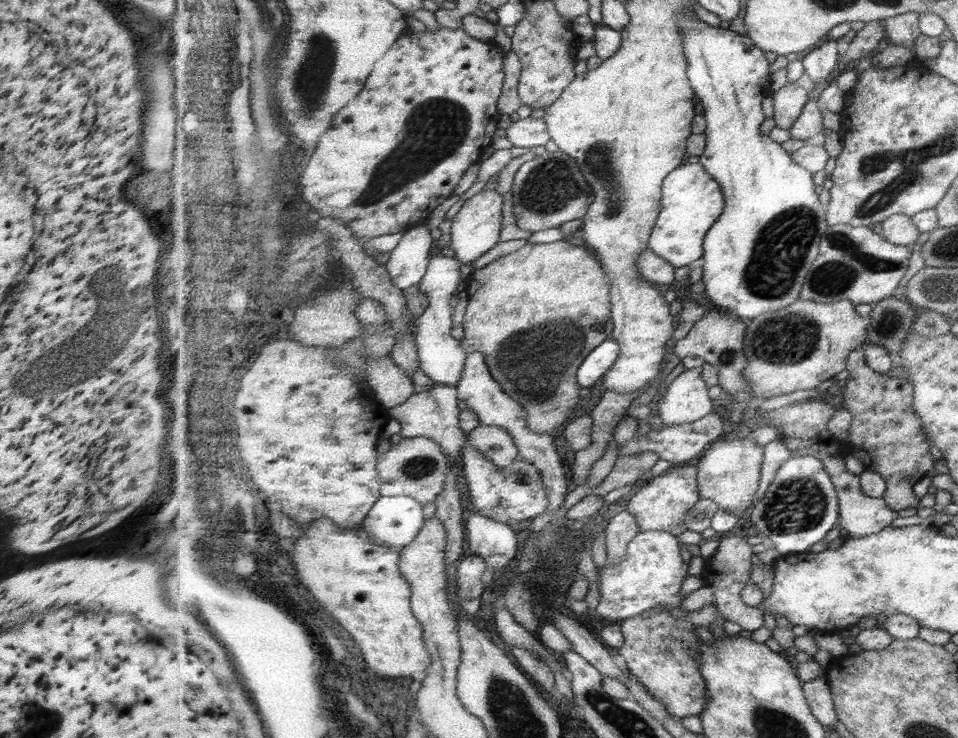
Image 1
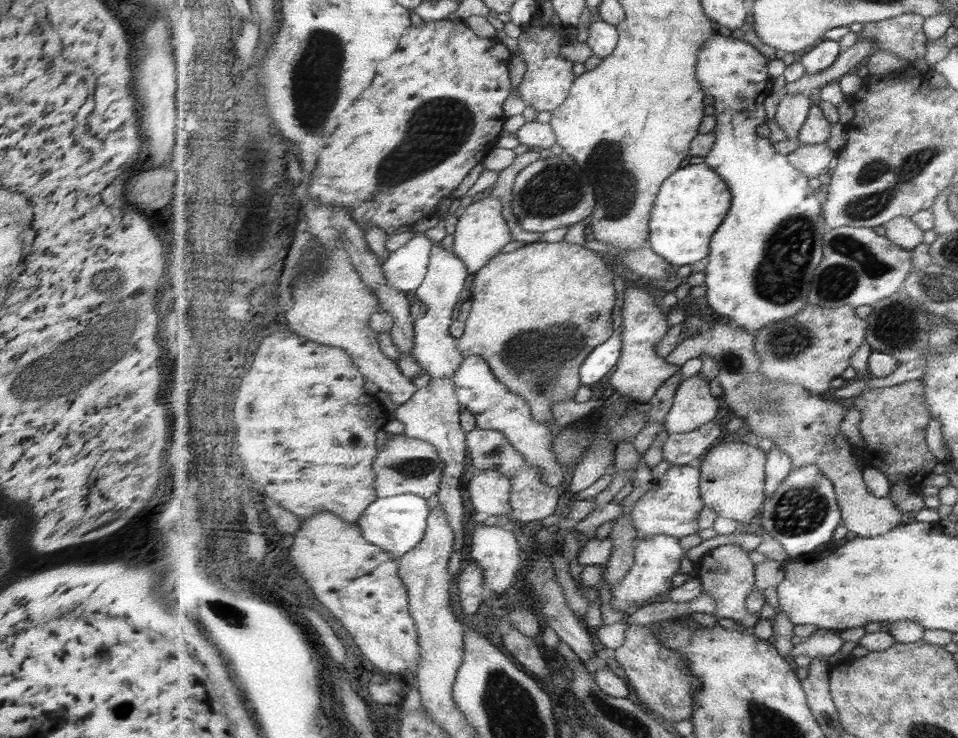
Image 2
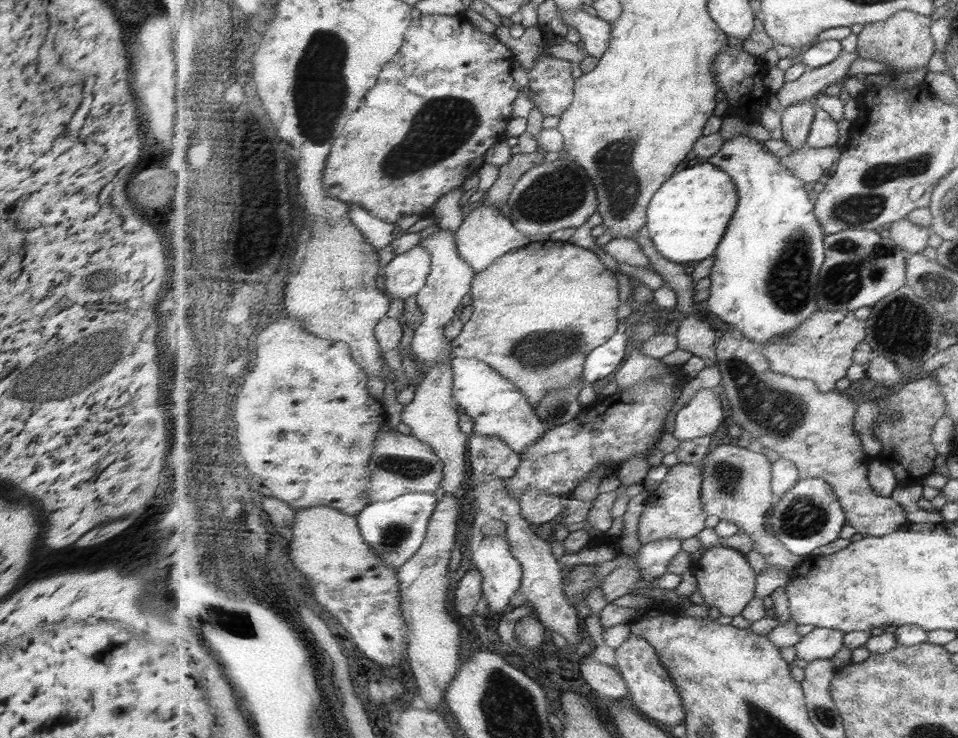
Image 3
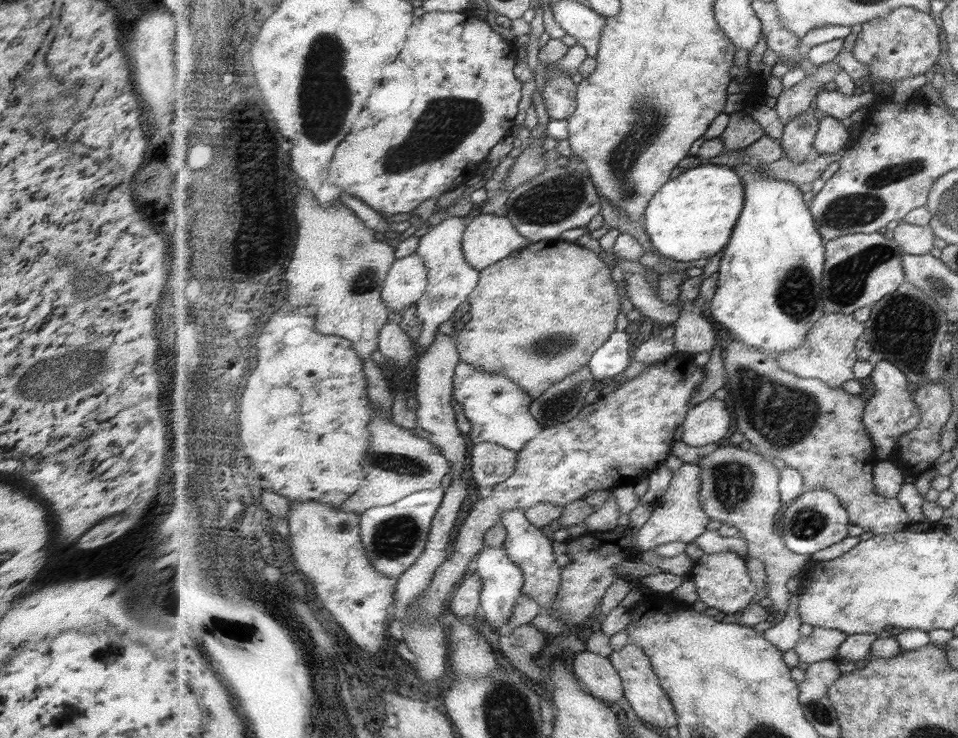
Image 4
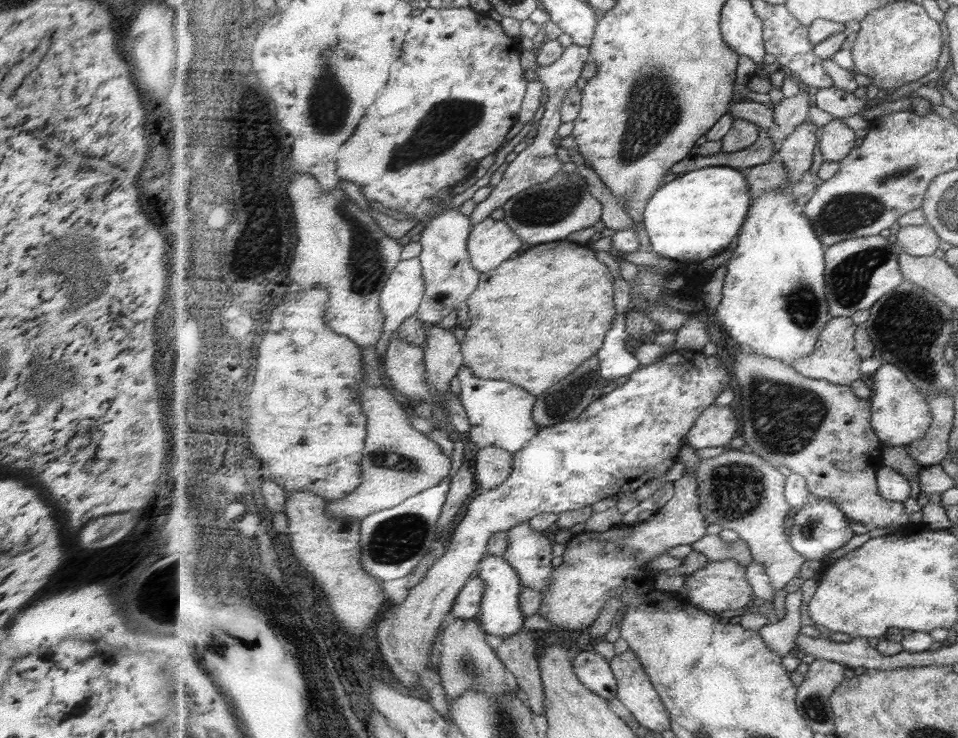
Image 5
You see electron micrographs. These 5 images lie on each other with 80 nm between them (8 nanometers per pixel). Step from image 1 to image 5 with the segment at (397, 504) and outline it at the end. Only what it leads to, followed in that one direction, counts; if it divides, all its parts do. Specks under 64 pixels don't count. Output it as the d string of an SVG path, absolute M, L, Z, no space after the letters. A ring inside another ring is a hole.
M446 476L441 484L408 498L403 504L371 514L362 519L363 568L382 582L409 576L421 560L435 549L440 532L439 519L450 494L452 477Z

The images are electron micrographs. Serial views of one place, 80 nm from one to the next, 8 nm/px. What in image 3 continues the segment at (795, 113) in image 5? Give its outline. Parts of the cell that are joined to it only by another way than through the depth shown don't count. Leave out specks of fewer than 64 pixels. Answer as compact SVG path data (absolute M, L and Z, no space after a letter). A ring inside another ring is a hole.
M843 52L831 64L817 69L807 69L794 82L787 82L783 89L777 93L779 110L782 112L794 106L798 102L809 100L823 94L824 90L832 85L844 81L849 74L849 68L859 53Z

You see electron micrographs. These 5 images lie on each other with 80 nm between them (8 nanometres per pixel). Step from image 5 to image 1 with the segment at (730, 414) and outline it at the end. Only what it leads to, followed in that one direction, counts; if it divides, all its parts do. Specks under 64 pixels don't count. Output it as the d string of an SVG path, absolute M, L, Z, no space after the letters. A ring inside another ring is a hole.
M703 367L684 370L667 387L658 405L664 427L697 422L713 413L709 387L703 378Z

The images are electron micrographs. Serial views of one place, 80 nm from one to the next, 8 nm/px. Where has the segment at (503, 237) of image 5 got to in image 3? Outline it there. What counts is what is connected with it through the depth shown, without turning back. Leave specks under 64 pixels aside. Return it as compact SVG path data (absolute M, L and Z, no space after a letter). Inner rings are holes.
M494 204L481 205L472 210L457 229L456 235L460 255L475 269L476 273L486 271L511 250L524 248L530 243L529 238L519 232L514 221L503 216L503 213Z

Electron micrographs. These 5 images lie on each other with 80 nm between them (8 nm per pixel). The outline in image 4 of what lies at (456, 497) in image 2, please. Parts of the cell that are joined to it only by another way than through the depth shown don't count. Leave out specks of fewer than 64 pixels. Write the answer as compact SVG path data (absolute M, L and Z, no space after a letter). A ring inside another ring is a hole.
M437 331L433 344L421 353L416 364L416 400L419 407L414 411L417 427L430 435L427 439L435 446L441 448L443 453L452 464L452 480L463 475L465 470L465 458L467 458L467 440L463 438L463 433L459 431L457 413L453 408L454 396L454 376L456 368L461 361L461 355L457 348L454 336Z

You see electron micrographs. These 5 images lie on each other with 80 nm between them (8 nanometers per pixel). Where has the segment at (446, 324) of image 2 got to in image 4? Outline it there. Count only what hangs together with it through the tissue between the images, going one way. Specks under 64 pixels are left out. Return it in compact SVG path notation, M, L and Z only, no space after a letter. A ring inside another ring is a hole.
M448 217L420 238L418 255L428 268L428 287L423 298L416 304L419 318L422 320L423 332L415 341L415 346L425 352L434 341L440 324L451 319L457 308L467 302L470 294L478 287L481 271L476 269L463 252L463 239L468 224L463 217Z

